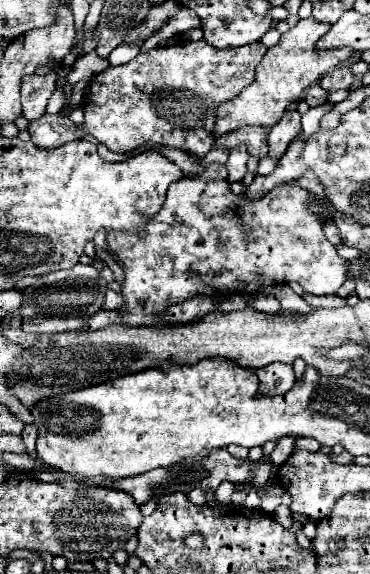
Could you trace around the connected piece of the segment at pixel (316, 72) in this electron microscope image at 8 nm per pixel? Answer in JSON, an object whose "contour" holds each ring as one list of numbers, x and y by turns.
{"contour":[[306,18,300,20,292,30,288,30,286,34,280,36,280,42,272,48,268,48,268,52,264,54,262,62,256,66,256,76,254,82,244,88,234,100,228,100,224,104,218,106,216,110,216,132,212,134,214,138,226,136,242,126,268,126,272,128,280,116,290,108,290,104,298,102,298,98,302,96,302,92,312,86,318,84,322,80,322,76,326,76,328,72,332,72,336,68,336,64,346,62,354,52,348,48,342,50,314,50,314,44,318,38,324,36,324,32,328,32,328,24,316,22,314,18]]}

